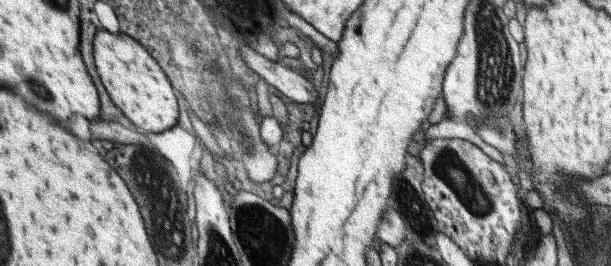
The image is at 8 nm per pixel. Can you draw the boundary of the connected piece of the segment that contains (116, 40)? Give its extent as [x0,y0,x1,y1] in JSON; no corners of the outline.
[93,31,177,133]

